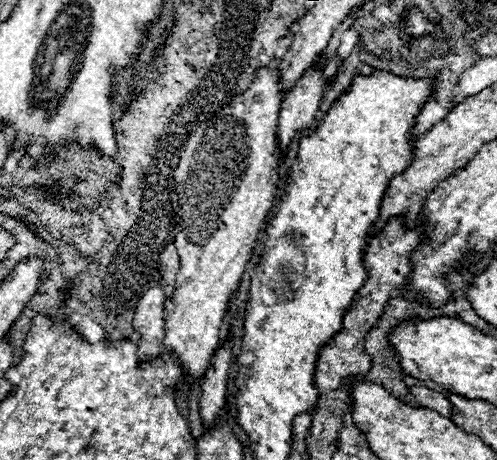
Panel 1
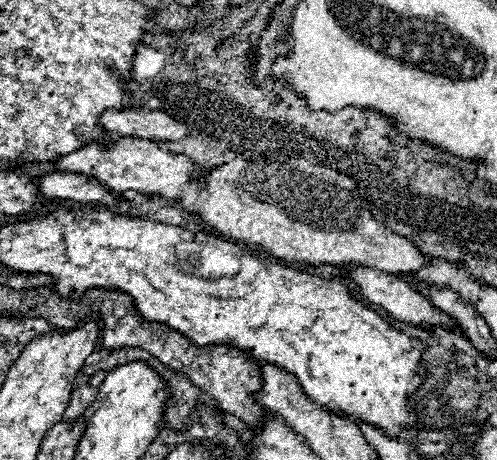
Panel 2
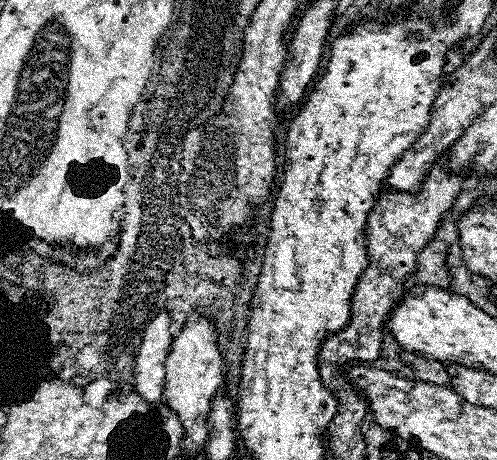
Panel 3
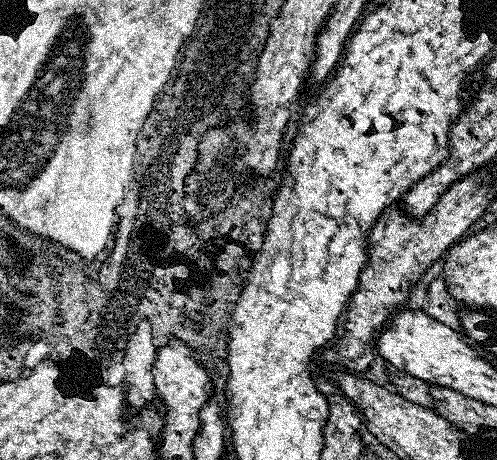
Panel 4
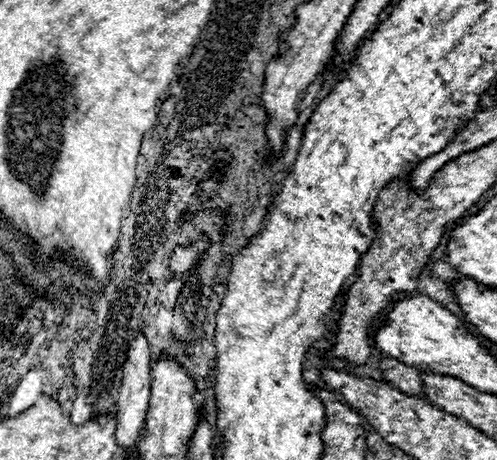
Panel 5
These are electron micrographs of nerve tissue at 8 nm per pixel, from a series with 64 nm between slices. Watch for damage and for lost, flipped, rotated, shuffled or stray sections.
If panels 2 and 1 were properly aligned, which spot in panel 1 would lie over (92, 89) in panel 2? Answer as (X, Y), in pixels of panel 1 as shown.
(111, 390)

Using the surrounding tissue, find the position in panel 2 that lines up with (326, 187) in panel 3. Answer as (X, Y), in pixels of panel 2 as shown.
(282, 313)

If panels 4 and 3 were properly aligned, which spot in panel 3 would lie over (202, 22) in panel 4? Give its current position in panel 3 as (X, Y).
(177, 29)

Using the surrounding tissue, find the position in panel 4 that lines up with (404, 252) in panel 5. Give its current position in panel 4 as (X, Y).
(402, 268)

